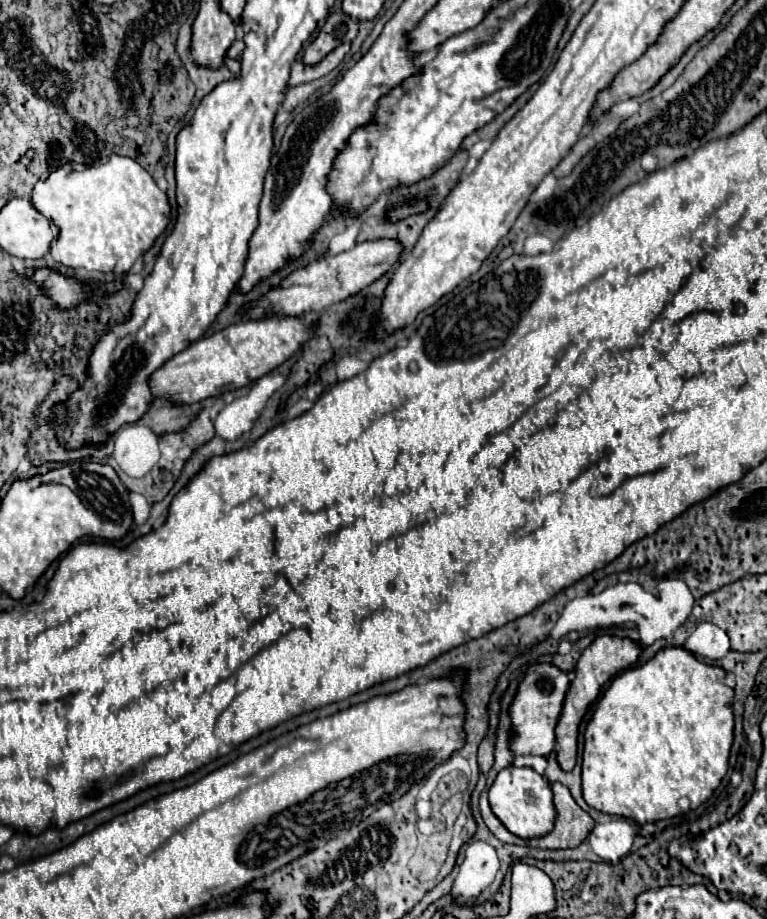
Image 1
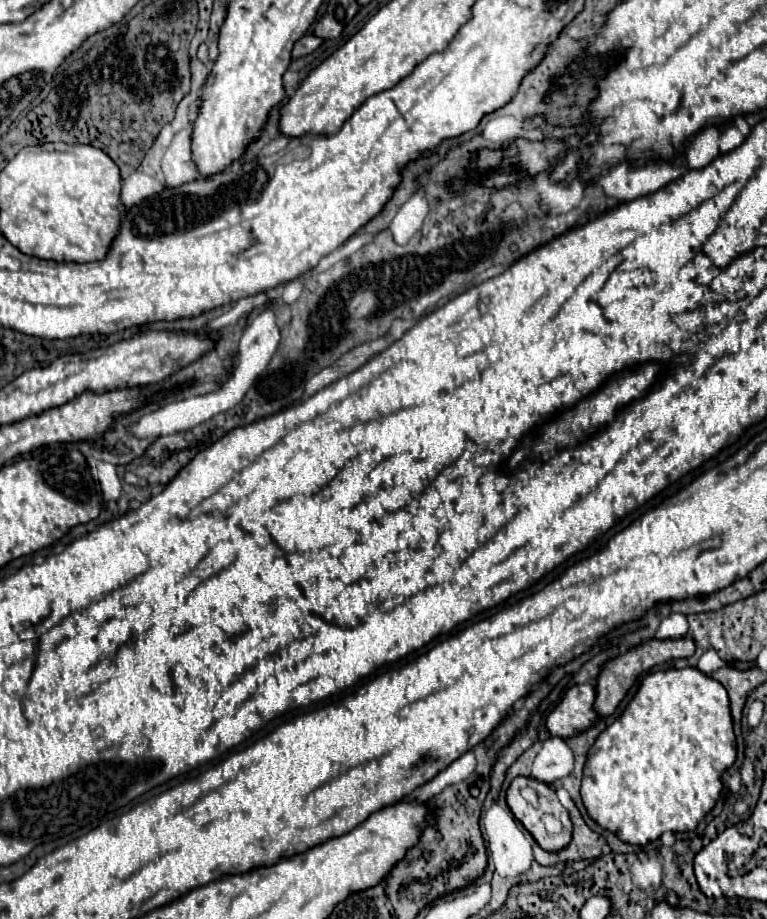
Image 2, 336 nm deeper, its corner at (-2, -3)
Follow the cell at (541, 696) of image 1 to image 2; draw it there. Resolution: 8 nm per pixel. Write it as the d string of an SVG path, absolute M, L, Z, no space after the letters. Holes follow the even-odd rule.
M580 684L570 688L556 710L548 716L546 726L552 736L572 738L586 728L592 728L598 720L594 710L596 688L592 684Z

